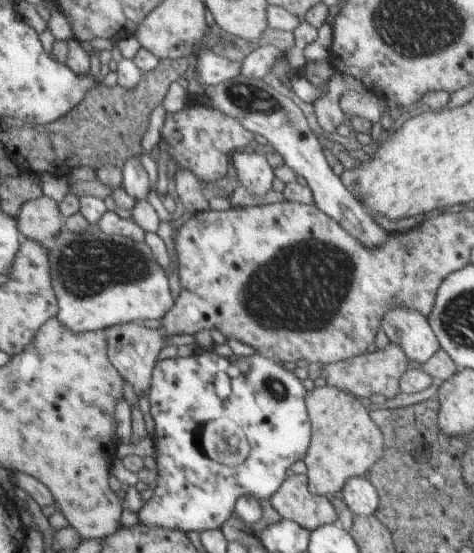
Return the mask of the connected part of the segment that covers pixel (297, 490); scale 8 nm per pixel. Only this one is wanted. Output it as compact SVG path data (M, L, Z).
M307 475L287 478L270 501L283 519L293 520L309 532L338 521L330 498L310 492Z

